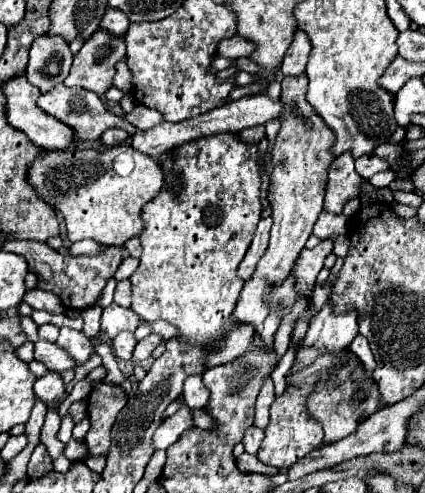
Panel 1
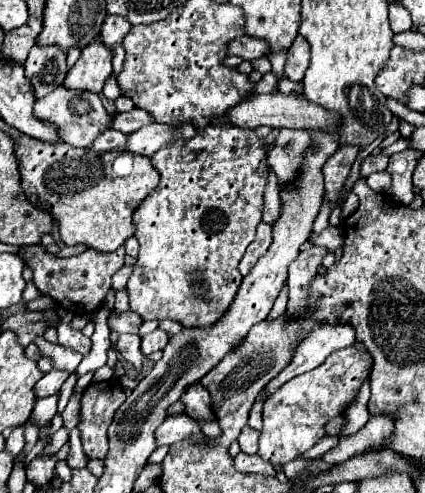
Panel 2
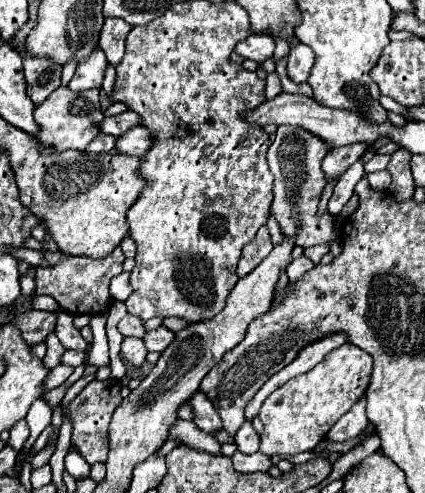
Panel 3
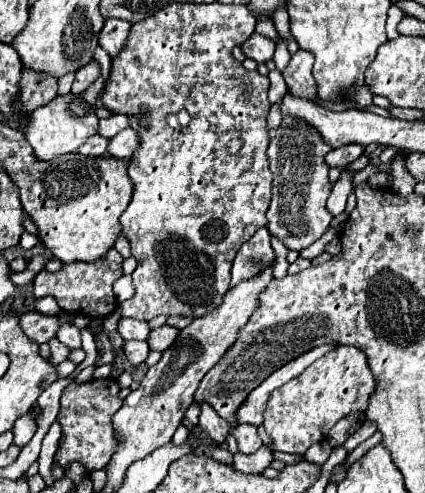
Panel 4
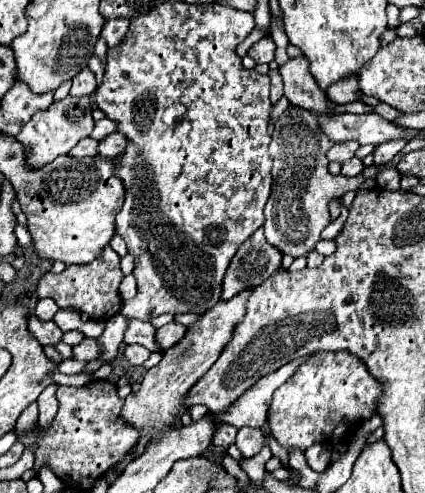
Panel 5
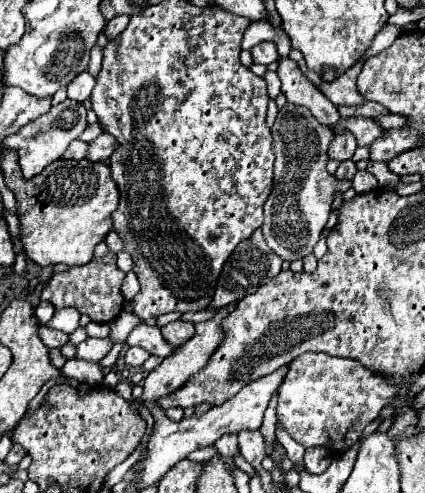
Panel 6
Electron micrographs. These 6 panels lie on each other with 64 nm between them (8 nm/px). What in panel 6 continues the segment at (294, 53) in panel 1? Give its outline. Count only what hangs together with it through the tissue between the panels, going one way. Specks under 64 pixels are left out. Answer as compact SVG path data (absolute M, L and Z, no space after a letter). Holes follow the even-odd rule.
M290 58L280 60L280 66L276 72L282 80L282 94L288 98L288 102L296 106L306 106L312 112L312 116L326 126L332 126L338 122L340 118L338 108L320 92L320 88L316 88L304 76L304 72L294 60Z

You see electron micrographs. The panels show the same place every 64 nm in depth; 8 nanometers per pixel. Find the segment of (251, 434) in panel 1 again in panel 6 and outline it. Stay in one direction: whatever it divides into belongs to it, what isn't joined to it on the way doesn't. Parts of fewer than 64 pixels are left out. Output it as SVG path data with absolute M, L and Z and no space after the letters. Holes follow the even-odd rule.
M244 430L238 434L238 446L240 454L250 462L254 468L260 468L260 462L264 458L264 438L260 430Z

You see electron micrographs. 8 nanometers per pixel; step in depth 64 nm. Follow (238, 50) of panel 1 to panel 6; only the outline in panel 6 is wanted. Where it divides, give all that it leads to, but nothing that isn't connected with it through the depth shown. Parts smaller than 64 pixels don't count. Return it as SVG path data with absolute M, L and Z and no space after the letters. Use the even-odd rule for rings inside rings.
M260 42L250 52L252 52L252 58L254 58L256 64L268 66L270 62L278 60L278 52L276 52L276 44L274 42Z

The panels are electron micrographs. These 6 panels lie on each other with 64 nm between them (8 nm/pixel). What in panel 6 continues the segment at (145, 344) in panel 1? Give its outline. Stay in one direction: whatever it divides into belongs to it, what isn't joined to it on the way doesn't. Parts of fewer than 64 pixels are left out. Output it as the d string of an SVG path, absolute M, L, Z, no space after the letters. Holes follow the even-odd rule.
M176 320L176 322L170 322L170 324L162 326L162 336L164 336L164 340L168 340L168 344L172 344L172 346L184 344L186 340L192 338L192 334L194 334L194 324L190 324L190 322Z

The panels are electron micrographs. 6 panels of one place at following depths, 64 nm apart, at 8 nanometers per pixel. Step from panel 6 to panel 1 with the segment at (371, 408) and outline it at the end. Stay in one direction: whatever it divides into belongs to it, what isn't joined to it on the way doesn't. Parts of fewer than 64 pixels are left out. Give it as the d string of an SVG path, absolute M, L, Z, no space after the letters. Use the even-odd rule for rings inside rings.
M308 378L298 388L288 386L286 392L274 400L274 404L270 408L270 424L264 430L266 438L258 452L258 458L264 464L276 466L276 468L290 468L292 464L296 464L300 458L304 458L306 454L310 454L314 448L318 448L322 444L322 436L324 436L322 426L306 410L306 396L308 396L308 392L312 392L314 382L316 380Z

